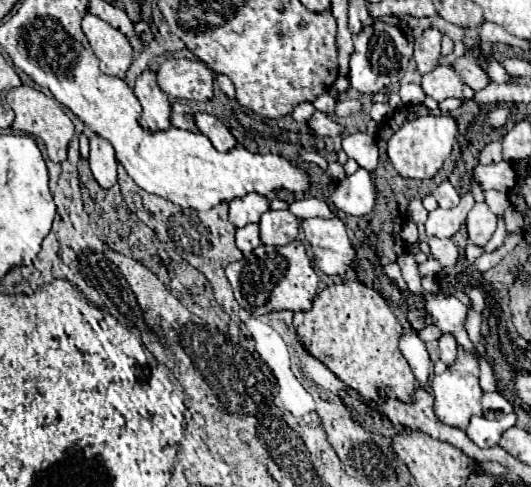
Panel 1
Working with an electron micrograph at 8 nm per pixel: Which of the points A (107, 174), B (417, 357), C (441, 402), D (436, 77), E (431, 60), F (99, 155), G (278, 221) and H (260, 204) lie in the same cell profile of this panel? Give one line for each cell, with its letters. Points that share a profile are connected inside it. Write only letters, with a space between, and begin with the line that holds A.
A F
B
C
D
E
G
H

